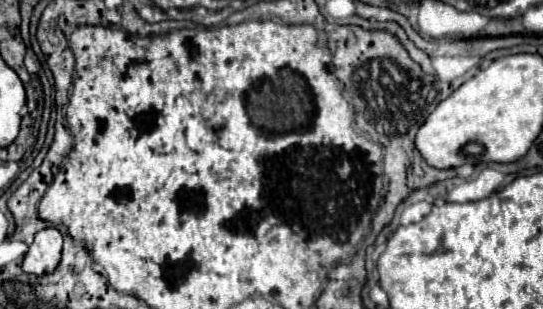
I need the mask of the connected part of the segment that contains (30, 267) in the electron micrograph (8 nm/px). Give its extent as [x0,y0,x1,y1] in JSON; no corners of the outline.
[23,227,63,275]

